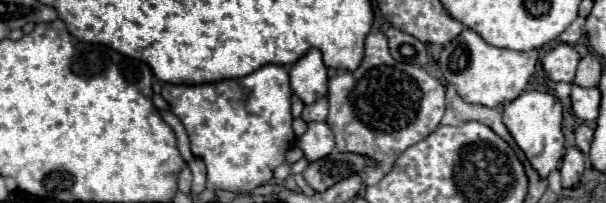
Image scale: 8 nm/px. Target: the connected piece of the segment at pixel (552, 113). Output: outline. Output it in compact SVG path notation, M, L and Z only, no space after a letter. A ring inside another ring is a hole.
M538 90L522 92L518 98L514 98L504 106L502 116L506 128L514 136L516 144L524 150L530 164L538 170L540 178L546 178L554 168L558 168L564 148L564 134L562 134L564 114L562 114L562 104L554 94Z

